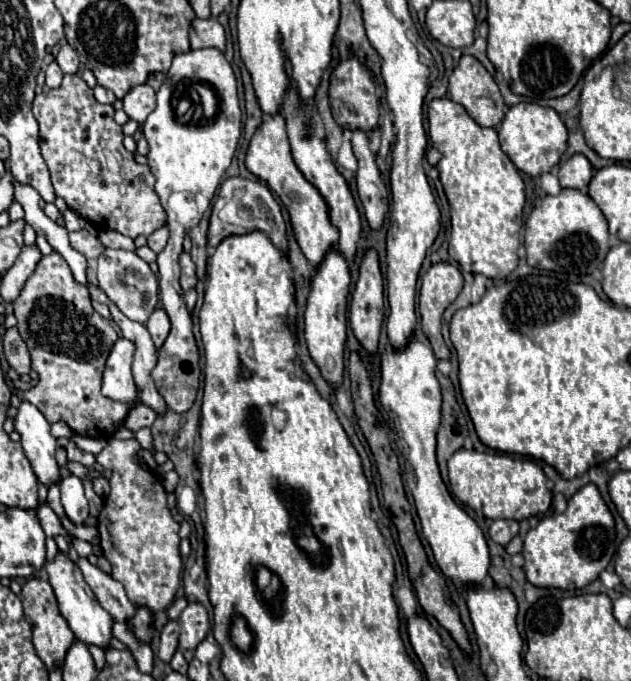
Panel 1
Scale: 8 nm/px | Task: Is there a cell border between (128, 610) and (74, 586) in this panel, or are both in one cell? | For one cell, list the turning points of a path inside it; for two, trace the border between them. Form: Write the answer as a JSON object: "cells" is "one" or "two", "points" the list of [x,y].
{"cells":"two","points":[[78,565],[86,584],[90,586],[94,596],[97,596],[102,608],[105,608],[106,612],[109,612],[115,621]]}

